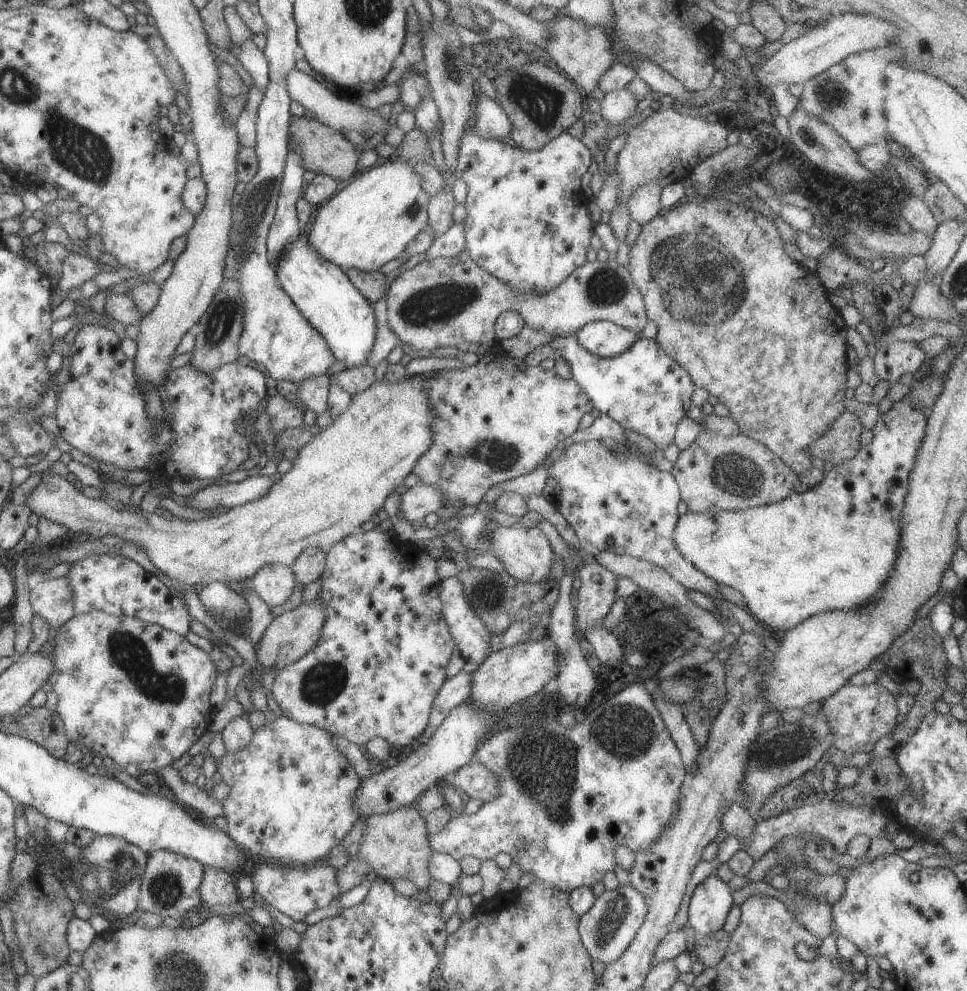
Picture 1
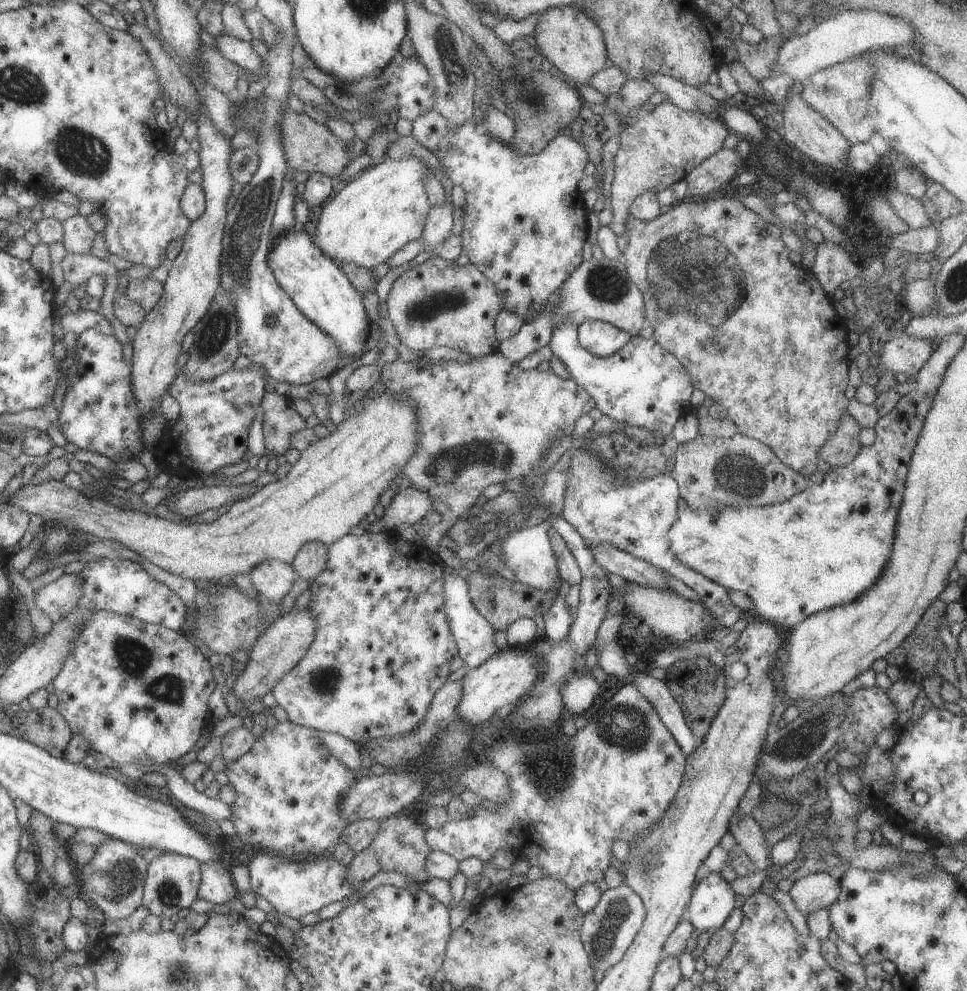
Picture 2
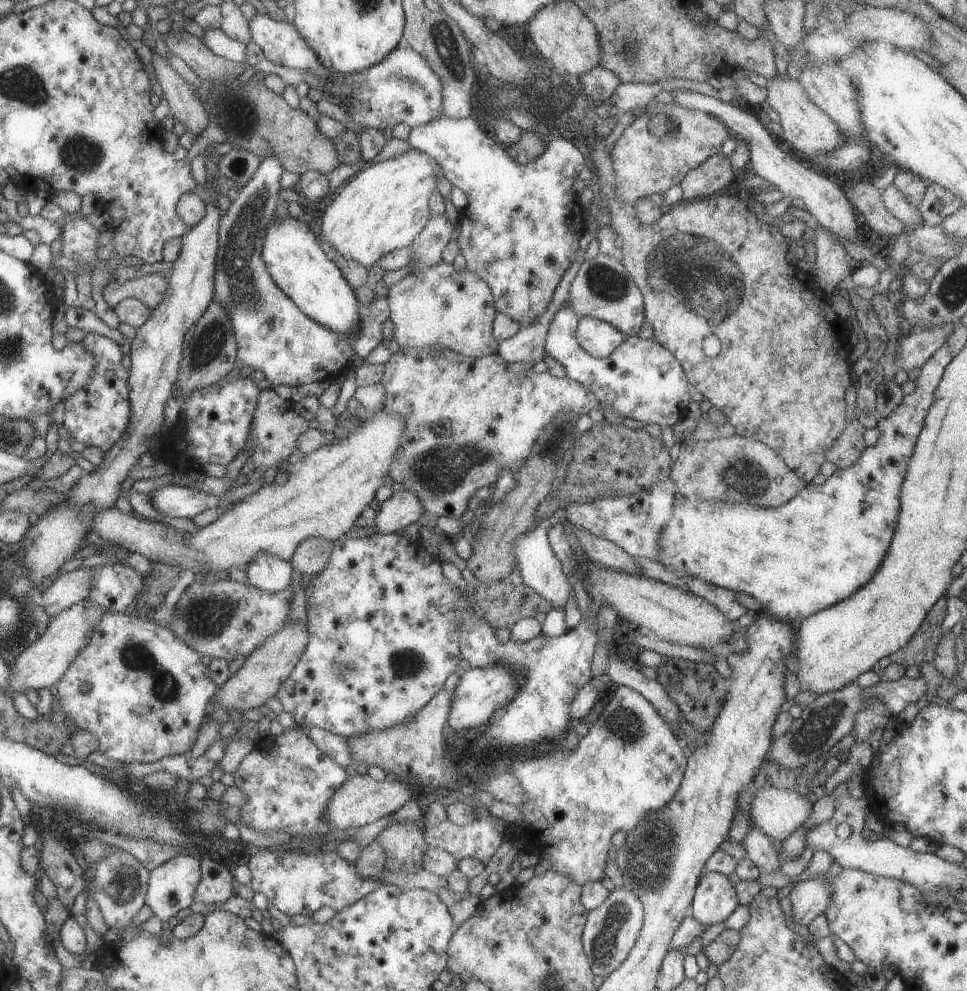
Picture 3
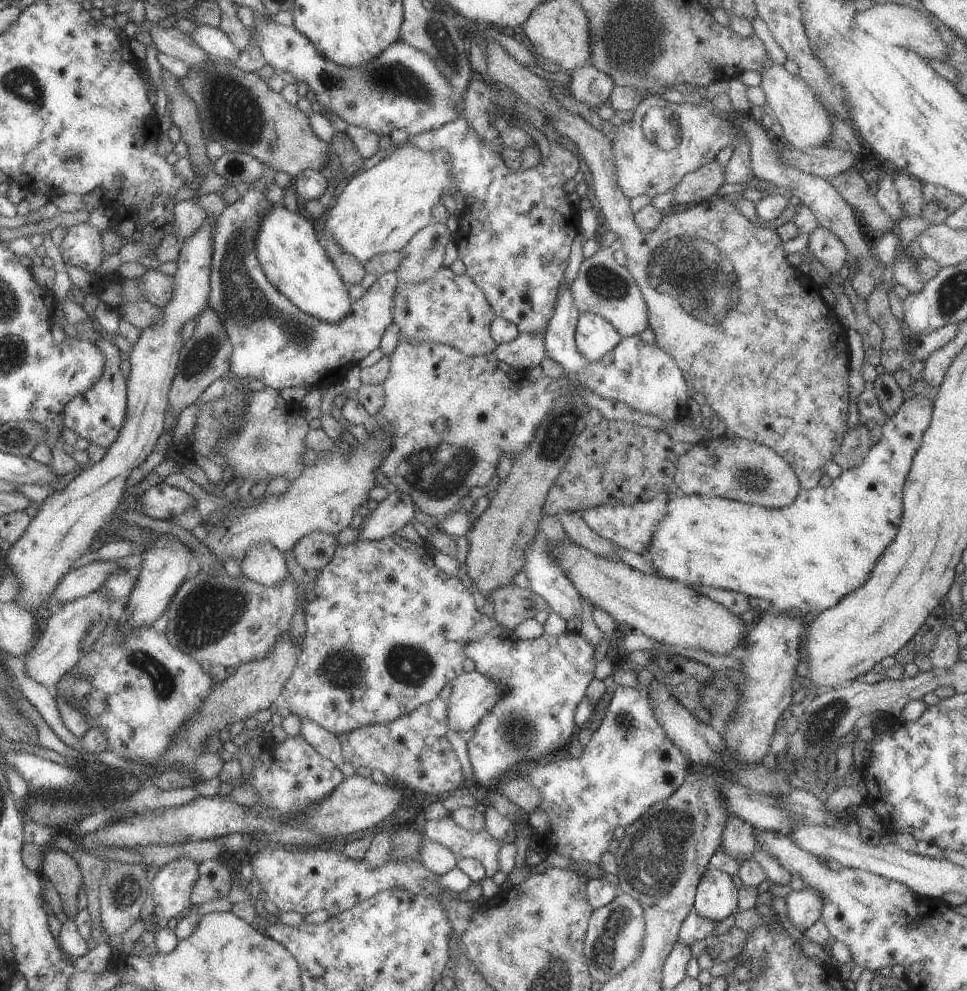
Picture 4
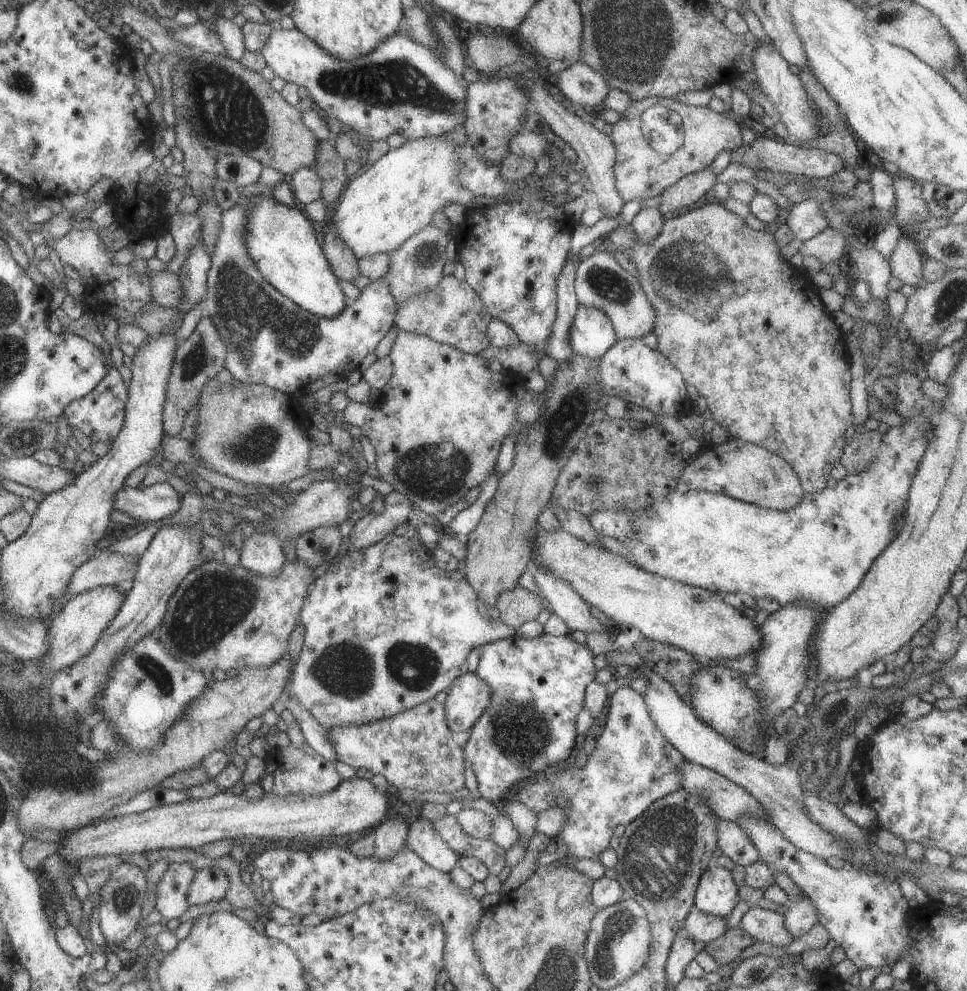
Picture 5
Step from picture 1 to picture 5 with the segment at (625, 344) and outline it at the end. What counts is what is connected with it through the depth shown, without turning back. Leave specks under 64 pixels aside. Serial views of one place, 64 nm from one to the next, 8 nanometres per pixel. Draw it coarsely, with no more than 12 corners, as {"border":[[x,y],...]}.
{"border":[[578,305],[567,338],[590,359],[617,340],[601,310]]}

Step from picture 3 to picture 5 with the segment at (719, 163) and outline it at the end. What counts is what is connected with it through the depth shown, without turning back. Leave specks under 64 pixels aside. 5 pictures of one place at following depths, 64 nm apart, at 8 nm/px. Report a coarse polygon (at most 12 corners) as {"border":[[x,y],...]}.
{"border":[[709,167],[686,174],[658,194],[656,209],[687,208],[715,182]]}

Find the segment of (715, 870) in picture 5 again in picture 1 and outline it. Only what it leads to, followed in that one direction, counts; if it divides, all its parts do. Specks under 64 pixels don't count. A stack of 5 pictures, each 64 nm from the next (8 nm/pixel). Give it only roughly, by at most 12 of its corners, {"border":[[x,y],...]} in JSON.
{"border":[[716,875],[691,894],[687,923],[715,935],[732,906]]}

